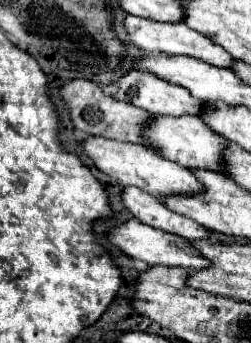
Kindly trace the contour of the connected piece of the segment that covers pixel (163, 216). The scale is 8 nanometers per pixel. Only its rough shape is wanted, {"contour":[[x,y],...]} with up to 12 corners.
{"contour":[[125,187],[121,203],[145,225],[183,239],[209,231],[169,211],[139,187]]}

